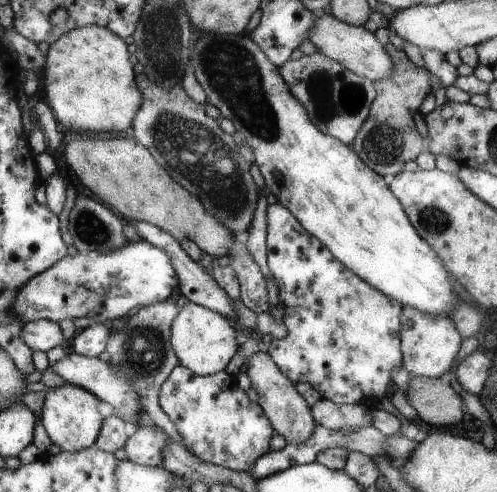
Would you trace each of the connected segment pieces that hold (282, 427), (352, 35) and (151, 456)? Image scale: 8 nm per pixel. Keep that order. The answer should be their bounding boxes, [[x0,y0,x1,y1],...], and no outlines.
[[243,351,317,444],[308,11,394,81],[123,425,168,467]]

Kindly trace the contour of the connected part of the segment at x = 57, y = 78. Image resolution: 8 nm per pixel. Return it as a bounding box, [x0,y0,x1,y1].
[39,25,142,132]

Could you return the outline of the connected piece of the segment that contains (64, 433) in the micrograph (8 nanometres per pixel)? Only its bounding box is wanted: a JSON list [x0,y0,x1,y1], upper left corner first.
[39,383,104,452]

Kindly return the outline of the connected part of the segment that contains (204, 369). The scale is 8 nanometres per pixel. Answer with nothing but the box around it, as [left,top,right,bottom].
[171,303,238,376]

